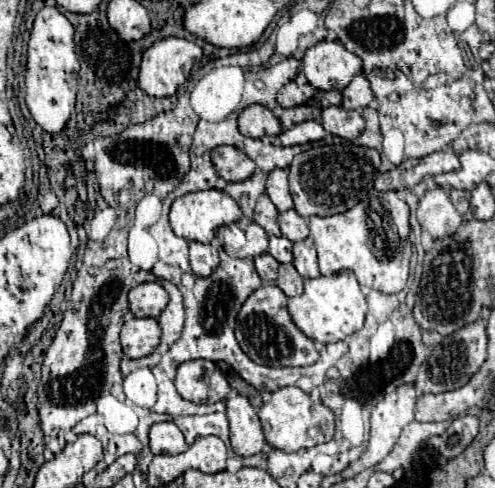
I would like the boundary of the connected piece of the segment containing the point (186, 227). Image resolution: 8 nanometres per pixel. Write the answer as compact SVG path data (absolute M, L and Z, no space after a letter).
M201 190L201 192L191 192L191 194L185 194L181 198L177 198L173 204L171 204L171 214L169 214L169 222L171 222L171 228L173 232L179 236L179 238L185 238L185 240L195 240L195 242L201 242L201 244L209 244L219 226L225 226L225 224L231 224L231 222L237 222L241 218L241 208L237 206L237 202L227 196L225 192L221 190Z

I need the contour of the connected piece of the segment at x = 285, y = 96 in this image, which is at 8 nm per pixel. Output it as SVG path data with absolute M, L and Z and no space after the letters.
M289 82L281 88L281 92L277 94L277 104L283 106L283 108L291 108L291 106L299 106L299 104L305 104L307 100L313 98L317 90L311 86L311 84L305 84L305 86L297 86L295 82Z

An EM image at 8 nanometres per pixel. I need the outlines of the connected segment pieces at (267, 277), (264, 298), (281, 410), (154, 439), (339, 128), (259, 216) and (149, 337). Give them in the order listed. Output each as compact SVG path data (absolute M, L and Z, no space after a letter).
M265 252L255 258L255 268L257 268L257 274L261 276L263 282L273 282L277 278L279 262L269 252Z
M263 284L241 306L237 314L235 336L241 350L257 364L265 366L309 366L319 360L315 342L307 338L287 312L287 296L275 284Z
M279 388L271 394L271 402L259 408L259 420L269 446L281 452L297 452L301 448L311 448L333 438L335 418L333 412L321 402L313 402L309 394L299 388Z
M173 422L153 424L149 432L149 440L153 454L181 454L189 448L181 430Z
M327 106L323 108L323 118L321 124L327 132L353 140L361 134L361 130L365 128L365 120L361 118L359 112L355 110L343 110L341 106Z
M261 194L259 200L257 200L257 206L255 206L255 218L253 218L253 220L255 220L267 234L279 236L281 232L279 232L279 226L277 226L277 216L279 216L279 212L277 212L277 208L273 206L273 202L269 200L269 196L267 196L267 194Z
M129 318L121 330L123 354L129 358L143 358L159 344L159 324L155 318Z

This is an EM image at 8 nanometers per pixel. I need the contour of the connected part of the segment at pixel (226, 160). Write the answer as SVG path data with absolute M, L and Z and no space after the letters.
M235 146L213 148L211 150L211 162L213 162L219 178L223 178L225 182L247 180L255 170L255 162L247 154L237 150Z

